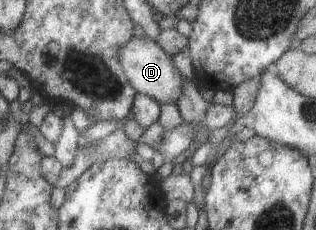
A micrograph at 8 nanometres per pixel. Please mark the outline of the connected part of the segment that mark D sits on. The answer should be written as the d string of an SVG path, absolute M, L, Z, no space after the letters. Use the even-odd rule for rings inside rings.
M132 36L129 42L119 50L119 62L123 68L123 74L127 76L129 84L137 93L153 98L159 104L176 104L184 79L175 68L171 57L161 50L156 41L151 40L148 36L142 38Z

